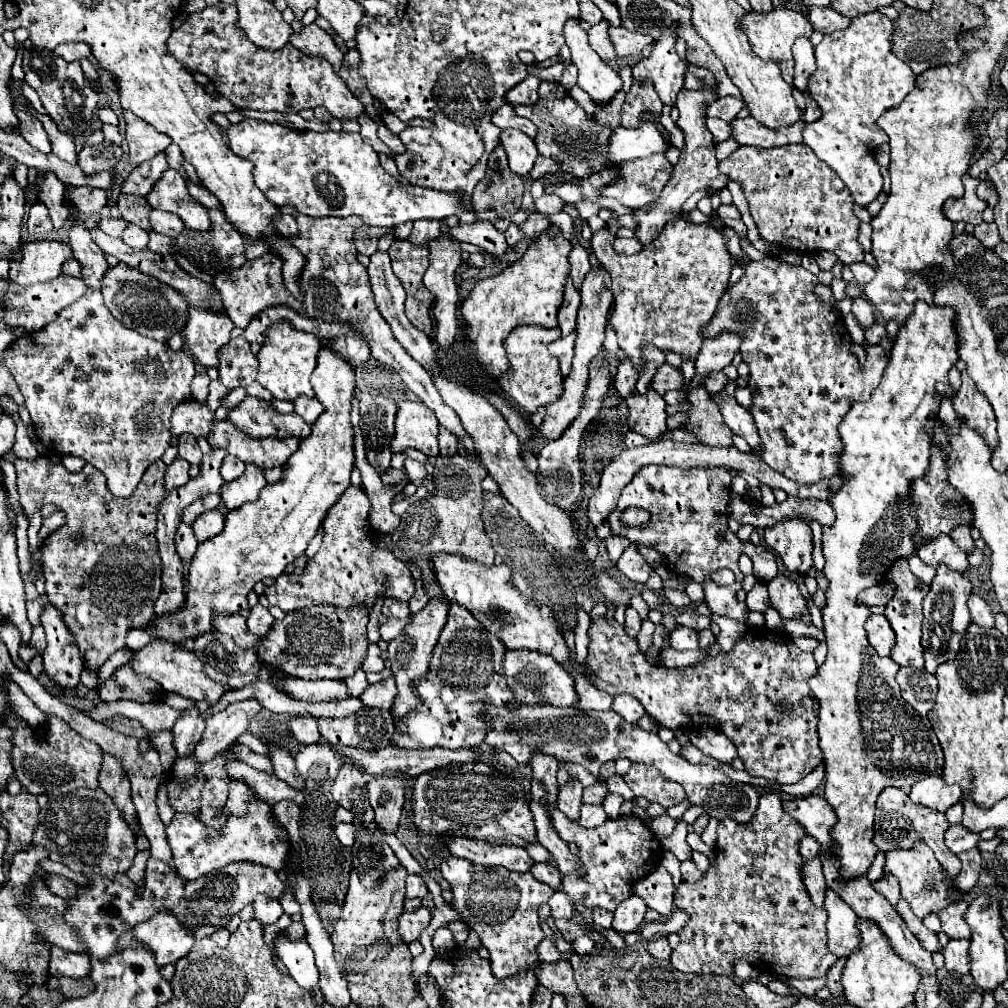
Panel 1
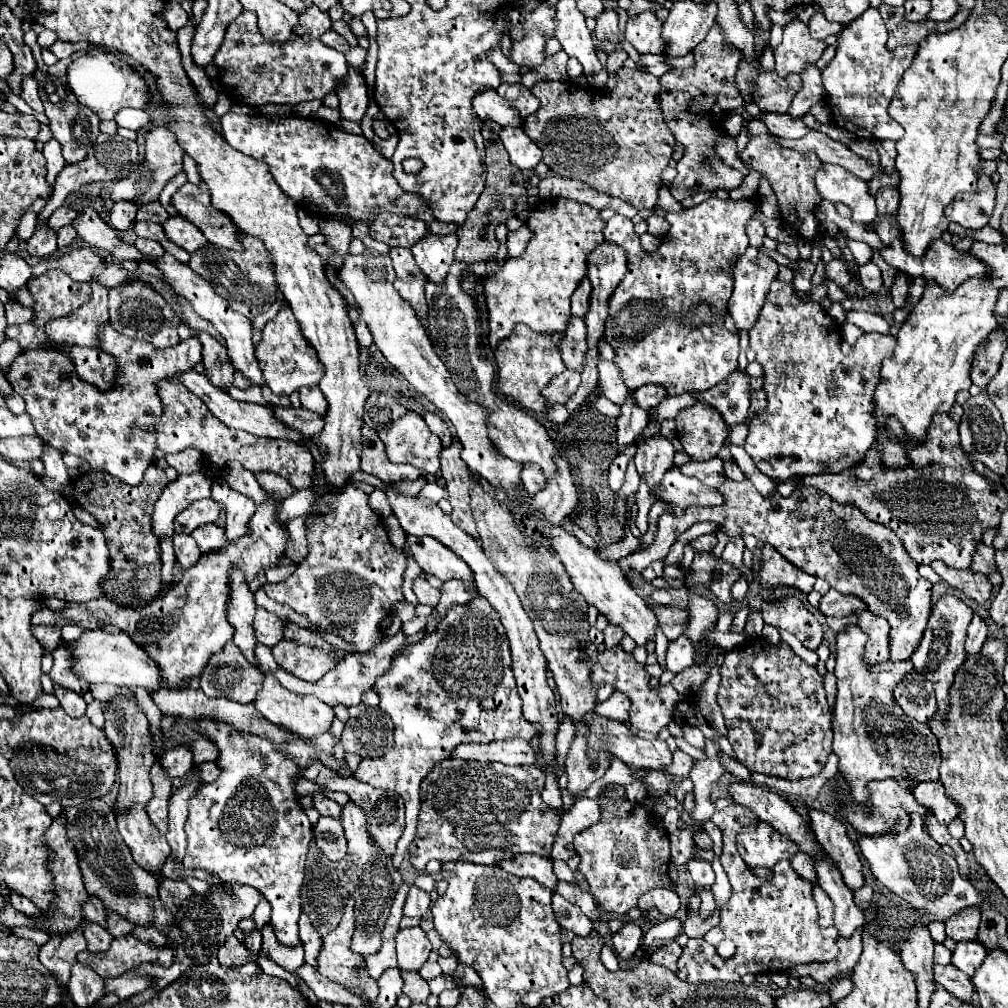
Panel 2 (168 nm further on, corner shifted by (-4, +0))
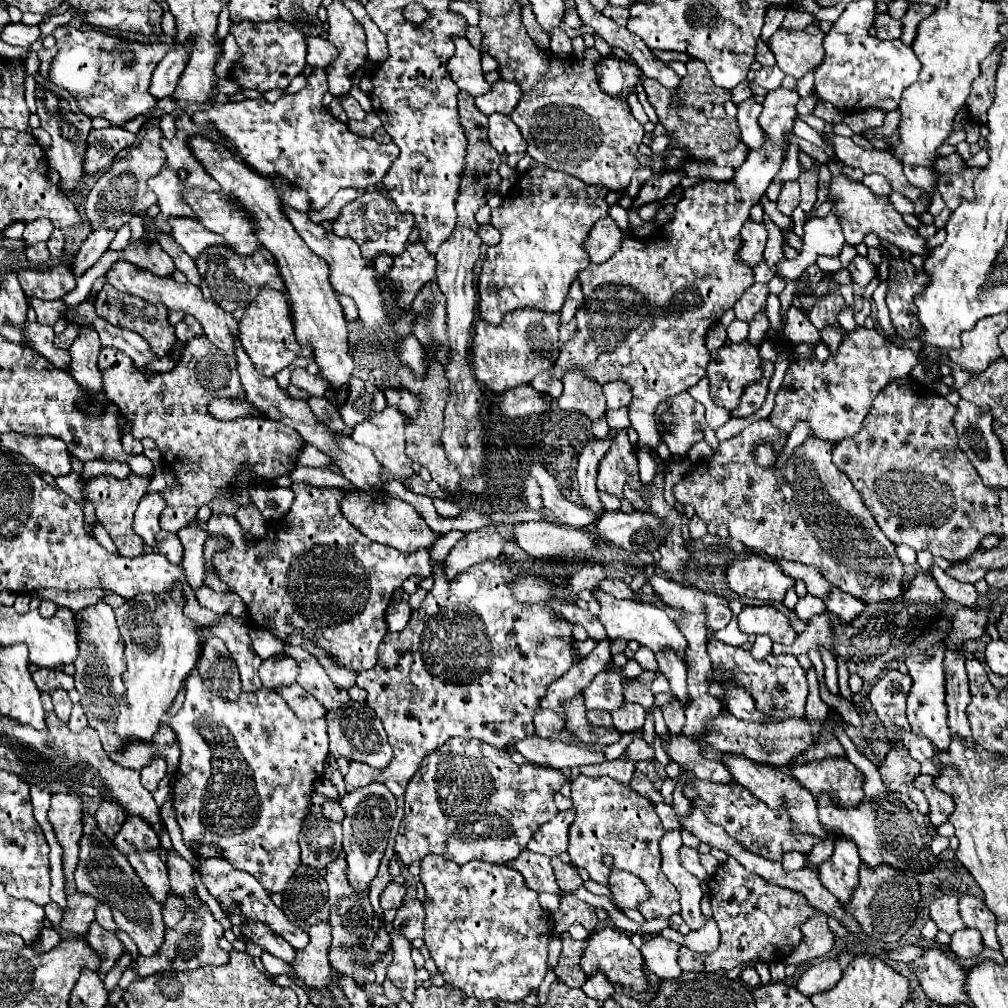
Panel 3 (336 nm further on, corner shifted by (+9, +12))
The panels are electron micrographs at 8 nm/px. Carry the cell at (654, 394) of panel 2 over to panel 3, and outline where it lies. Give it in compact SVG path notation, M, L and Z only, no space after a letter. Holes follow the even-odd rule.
M624 382L604 384L602 392L604 392L604 398L606 398L606 406L610 410L616 410L616 408L622 408L622 406L630 404L630 394L632 392L630 392L630 386L626 386Z

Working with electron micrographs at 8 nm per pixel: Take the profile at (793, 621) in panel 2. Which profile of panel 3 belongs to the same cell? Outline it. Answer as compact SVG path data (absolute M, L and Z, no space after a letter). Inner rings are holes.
M746 606L738 616L738 628L746 634L766 634L772 642L784 642L786 646L792 644L796 638L794 628L790 626L790 618L772 606Z

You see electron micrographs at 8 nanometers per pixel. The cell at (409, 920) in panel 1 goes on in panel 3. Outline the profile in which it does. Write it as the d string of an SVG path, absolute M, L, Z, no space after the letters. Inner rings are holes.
M396 932L390 934L390 940L392 940L394 956L392 956L392 964L388 966L386 978L396 988L400 988L404 1000L408 1000L412 1004L414 1002L414 990L416 990L416 976L414 976L416 968L414 968L414 962L410 958L412 944L406 938L402 938L402 934L396 934Z

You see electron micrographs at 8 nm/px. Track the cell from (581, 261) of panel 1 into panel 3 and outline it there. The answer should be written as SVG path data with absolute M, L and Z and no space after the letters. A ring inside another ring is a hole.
M578 280L570 286L570 292L568 292L568 296L566 296L566 302L564 302L564 306L562 306L562 310L560 310L560 324L568 324L572 318L574 318L574 314L576 314L576 310L582 306L582 290L580 290L580 286L578 286Z

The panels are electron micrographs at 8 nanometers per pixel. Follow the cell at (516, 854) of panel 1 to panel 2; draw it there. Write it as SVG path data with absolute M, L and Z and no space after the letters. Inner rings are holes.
M517 854L515 858L503 860L499 862L499 866L511 874L517 876L531 876L535 878L539 884L543 884L545 888L555 888L557 878L553 874L551 868L551 860L543 858L543 856L535 856L535 854Z

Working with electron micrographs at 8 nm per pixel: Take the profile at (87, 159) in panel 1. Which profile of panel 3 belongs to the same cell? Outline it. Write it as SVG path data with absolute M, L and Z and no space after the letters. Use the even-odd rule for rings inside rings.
M104 128L104 130L90 130L88 136L88 152L84 160L84 172L104 172L112 166L116 154L124 148L130 148L136 142L136 134L124 128Z

